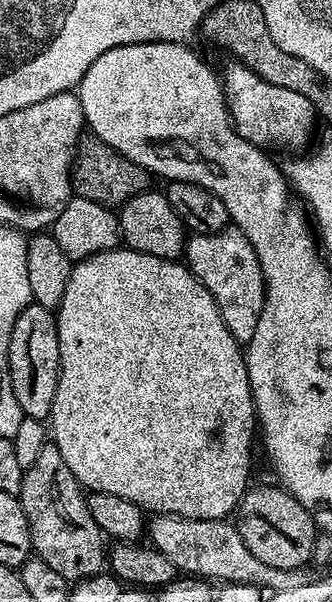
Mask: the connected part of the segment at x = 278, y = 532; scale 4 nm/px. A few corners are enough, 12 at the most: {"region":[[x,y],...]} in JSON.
{"region":[[247,488],[236,528],[268,567],[300,569],[316,526],[287,489]]}

